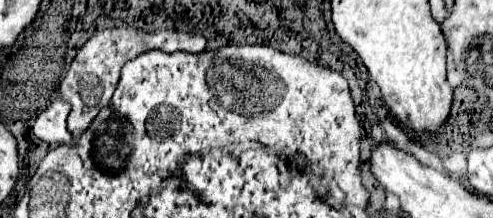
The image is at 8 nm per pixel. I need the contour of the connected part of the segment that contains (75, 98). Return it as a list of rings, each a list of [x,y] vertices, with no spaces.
[[[107,28],[101,34],[91,36],[85,46],[77,52],[75,60],[71,62],[61,86],[59,86],[59,98],[63,102],[71,104],[71,114],[69,114],[69,132],[79,134],[85,132],[95,116],[109,104],[113,90],[119,82],[119,70],[123,68],[125,62],[137,58],[139,54],[147,50],[163,50],[163,52],[175,52],[175,50],[185,50],[185,52],[203,52],[207,40],[203,36],[191,36],[185,32],[171,32],[171,30],[159,30],[153,34],[145,34],[135,28]]]

